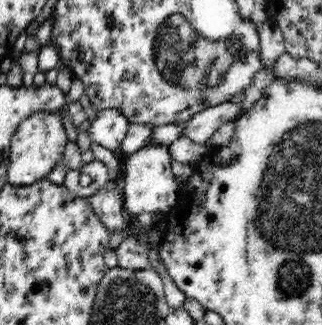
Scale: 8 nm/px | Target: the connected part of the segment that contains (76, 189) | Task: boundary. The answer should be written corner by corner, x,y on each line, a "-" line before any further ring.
93,160
78,169
67,170
63,184
76,197
88,198
102,189
109,179
110,173
104,162

